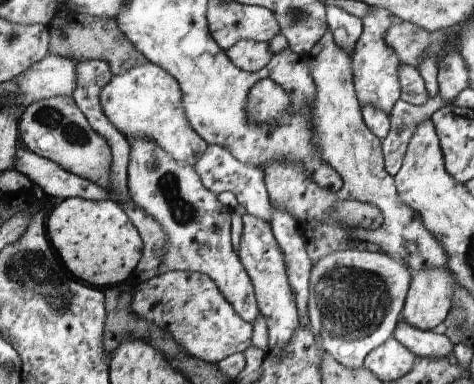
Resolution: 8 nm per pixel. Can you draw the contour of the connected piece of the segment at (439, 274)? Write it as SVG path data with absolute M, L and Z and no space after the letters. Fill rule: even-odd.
M446 267L412 271L401 320L423 331L444 322L451 309L456 278Z

